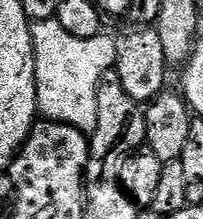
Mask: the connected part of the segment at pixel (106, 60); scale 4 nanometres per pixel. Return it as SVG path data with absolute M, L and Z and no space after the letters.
M56 18L44 19L38 23L33 23L31 30L33 32L33 60L35 61L35 81L37 82L37 109L38 112L50 123L66 123L80 131L91 133L95 129L95 121L99 117L99 97L97 90L104 79L107 72L114 70L117 61L117 39L109 36L108 33L102 33L95 37L71 37L71 33L67 33L67 29L63 29L63 25L57 23Z

